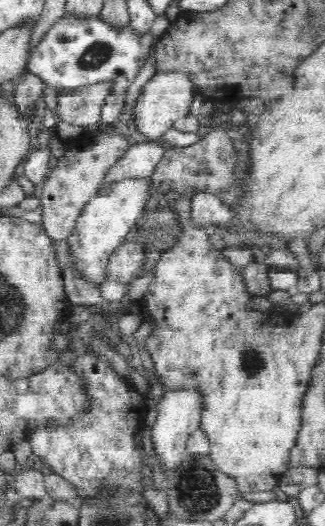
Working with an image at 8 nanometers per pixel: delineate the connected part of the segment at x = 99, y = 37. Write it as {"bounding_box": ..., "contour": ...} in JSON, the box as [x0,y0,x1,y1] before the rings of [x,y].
{"bounding_box":[29,17,151,126],"contour":[[[98,17],[61,18],[30,55],[29,70],[32,75],[60,91],[111,83],[100,115],[100,126],[103,126],[115,122],[121,115],[125,107],[127,88],[136,79],[151,43],[151,35],[137,40],[129,27],[115,30]]]}

